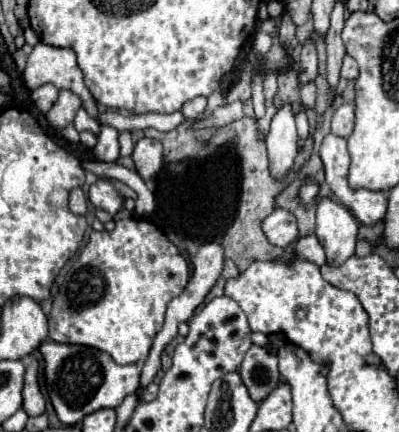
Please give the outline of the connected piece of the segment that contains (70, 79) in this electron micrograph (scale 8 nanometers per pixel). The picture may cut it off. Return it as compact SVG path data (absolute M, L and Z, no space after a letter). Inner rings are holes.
M38 43L28 57L22 79L28 89L52 83L58 89L68 89L76 93L82 99L82 107L90 113L90 117L98 117L98 101L84 85L82 71L76 65L76 55L72 49L58 49L46 43Z

